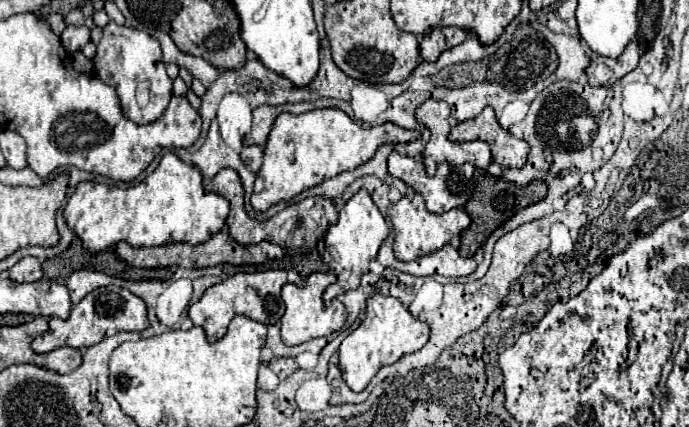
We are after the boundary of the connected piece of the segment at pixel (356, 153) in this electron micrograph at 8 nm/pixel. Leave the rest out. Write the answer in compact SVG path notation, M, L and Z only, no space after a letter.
M338 108L310 110L298 116L280 114L266 142L262 168L256 174L256 184L250 198L252 208L256 212L266 212L270 206L282 200L292 200L296 194L324 182L326 178L338 176L344 170L354 170L356 166L368 162L374 156L376 148L380 148L382 144L410 142L418 136L420 132L406 130L390 122L364 128Z

